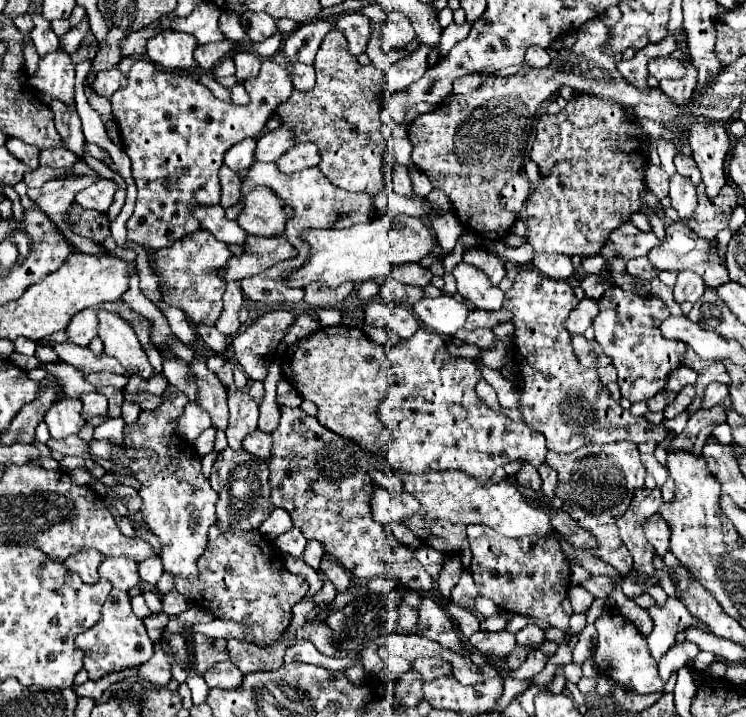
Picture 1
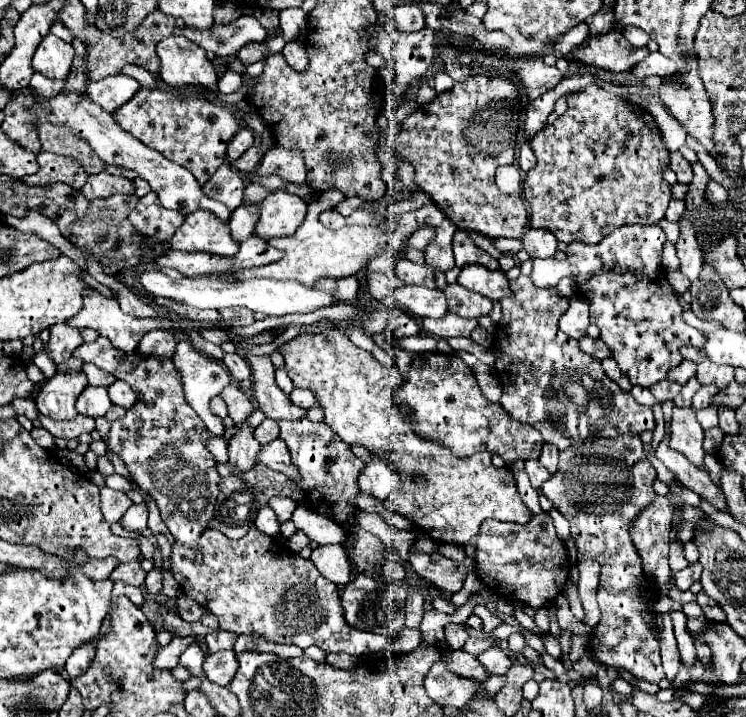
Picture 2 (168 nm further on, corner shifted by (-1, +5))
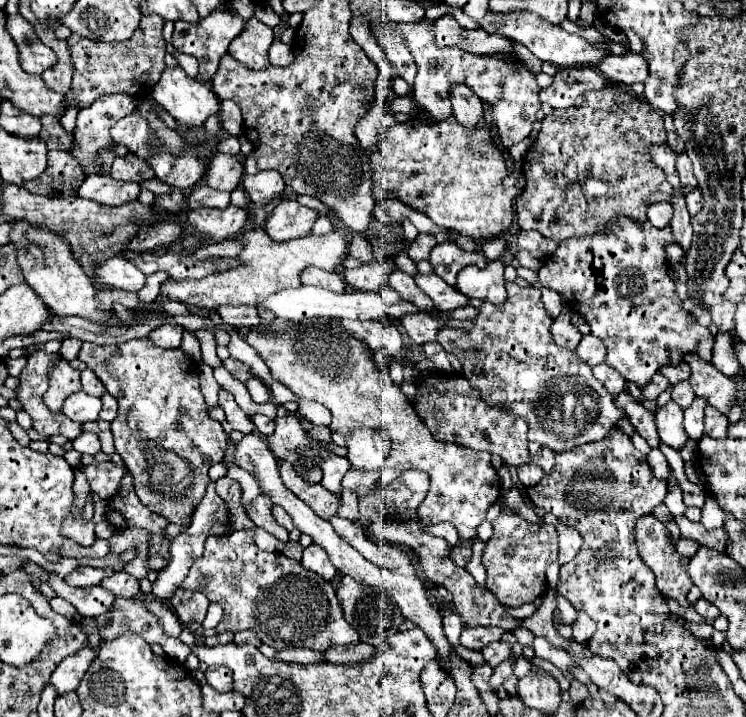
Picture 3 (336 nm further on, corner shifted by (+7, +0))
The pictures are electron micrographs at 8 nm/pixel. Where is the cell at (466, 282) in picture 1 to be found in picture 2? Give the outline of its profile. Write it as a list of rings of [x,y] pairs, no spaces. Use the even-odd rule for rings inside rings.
[[[479,263],[465,265],[457,277],[457,283],[491,301],[499,301],[509,295],[509,281],[505,279],[505,273],[501,269],[491,271]]]

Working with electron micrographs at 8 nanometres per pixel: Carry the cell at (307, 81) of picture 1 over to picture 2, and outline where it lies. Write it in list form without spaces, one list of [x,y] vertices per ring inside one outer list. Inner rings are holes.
[[[297,41],[287,43],[281,51],[281,55],[285,57],[285,61],[295,69],[295,71],[305,71],[309,67],[309,57],[305,53],[305,47]]]

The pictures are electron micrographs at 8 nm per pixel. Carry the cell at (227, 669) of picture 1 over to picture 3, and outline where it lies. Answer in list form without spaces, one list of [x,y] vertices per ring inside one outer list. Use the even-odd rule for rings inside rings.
[[[209,666],[205,676],[207,676],[207,682],[219,692],[227,692],[233,688],[233,676],[227,666]]]

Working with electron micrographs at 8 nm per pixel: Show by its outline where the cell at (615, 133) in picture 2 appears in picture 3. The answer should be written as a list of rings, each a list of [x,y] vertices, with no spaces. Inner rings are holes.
[[[611,84],[611,86],[605,86],[603,90],[597,90],[597,92],[587,92],[577,104],[565,108],[565,110],[553,110],[553,114],[545,116],[541,120],[541,130],[539,130],[539,136],[537,140],[531,144],[531,148],[527,150],[525,158],[523,158],[523,174],[525,174],[525,190],[517,196],[515,200],[515,214],[517,214],[517,224],[521,230],[537,230],[541,232],[545,238],[551,238],[555,242],[563,242],[571,236],[587,236],[587,234],[595,234],[599,232],[603,226],[607,226],[609,222],[613,222],[617,216],[629,216],[633,220],[647,220],[647,198],[657,190],[657,186],[665,180],[665,174],[661,168],[657,168],[653,162],[651,162],[651,156],[649,156],[649,148],[651,144],[663,144],[667,140],[667,134],[665,134],[665,126],[663,126],[663,116],[659,110],[651,108],[651,104],[647,104],[647,100],[631,94],[625,86],[617,86],[617,84]]]

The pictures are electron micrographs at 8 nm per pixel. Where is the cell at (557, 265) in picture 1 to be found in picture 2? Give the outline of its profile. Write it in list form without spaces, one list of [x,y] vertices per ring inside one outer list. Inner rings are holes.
[[[529,229],[521,241],[533,259],[549,259],[557,253],[557,239],[547,229]]]

